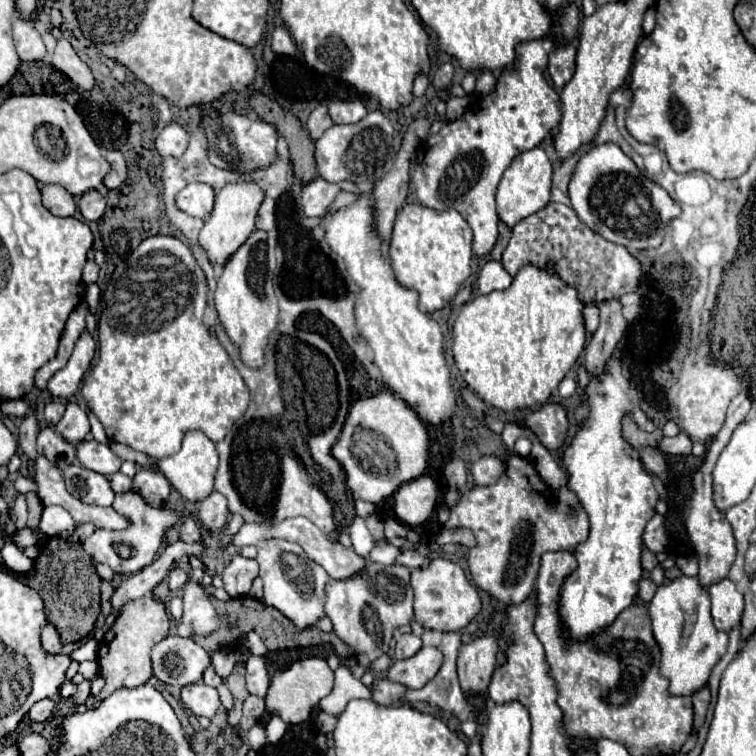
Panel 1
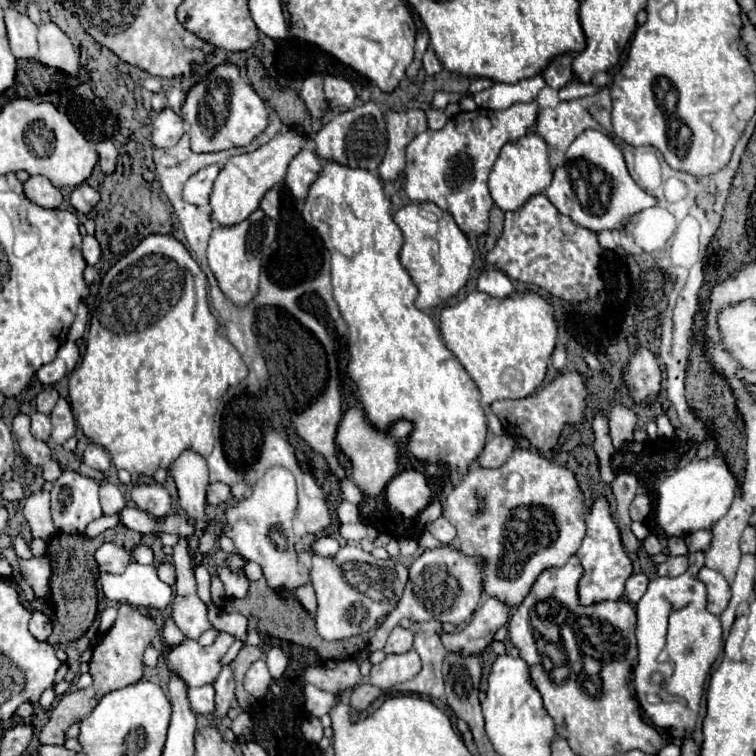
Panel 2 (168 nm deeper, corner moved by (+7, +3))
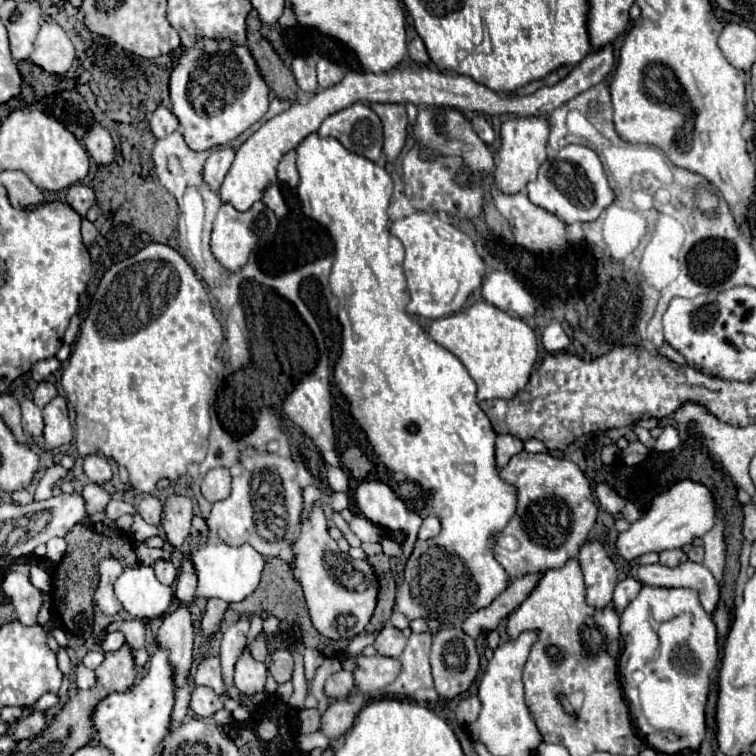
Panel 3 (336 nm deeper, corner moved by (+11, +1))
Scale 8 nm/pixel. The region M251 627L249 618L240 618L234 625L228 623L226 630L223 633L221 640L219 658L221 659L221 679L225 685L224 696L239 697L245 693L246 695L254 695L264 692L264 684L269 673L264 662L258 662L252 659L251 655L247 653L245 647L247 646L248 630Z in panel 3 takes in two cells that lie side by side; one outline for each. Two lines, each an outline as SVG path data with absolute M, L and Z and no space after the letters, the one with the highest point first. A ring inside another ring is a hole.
M240 618L234 625L228 623L221 640L219 658L221 659L221 679L225 685L224 696L242 697L234 683L235 666L247 646L248 630L251 627L249 618Z
M245 650L235 666L234 683L237 689L246 695L264 692L264 684L269 671L264 662L252 659Z

